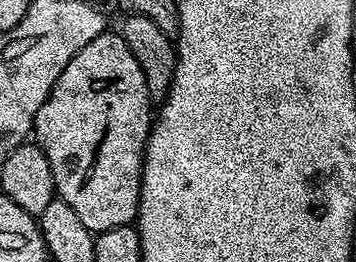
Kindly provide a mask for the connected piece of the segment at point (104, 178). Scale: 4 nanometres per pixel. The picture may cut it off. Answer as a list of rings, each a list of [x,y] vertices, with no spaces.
[[[104,31],[101,35],[97,35],[97,39],[93,39],[93,43],[85,43],[85,47],[81,47],[81,51],[77,51],[77,55],[73,55],[73,59],[69,59],[69,67],[65,67],[65,71],[61,71],[57,83],[53,83],[53,91],[49,95],[49,99],[45,99],[41,111],[37,111],[33,130],[34,140],[45,151],[45,159],[49,159],[49,167],[53,171],[55,180],[56,194],[65,203],[69,203],[69,207],[73,207],[73,211],[77,211],[77,215],[81,215],[81,223],[85,223],[85,227],[89,227],[89,231],[96,235],[109,231],[113,227],[132,224],[138,218],[143,152],[153,124],[153,102],[149,95],[149,87],[145,87],[145,75],[141,71],[141,63],[137,63],[133,51],[129,51],[129,43],[125,43],[122,32],[111,32]]]

